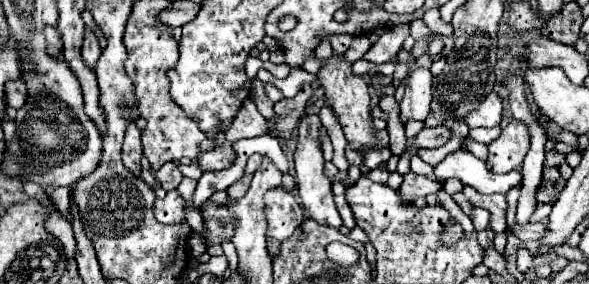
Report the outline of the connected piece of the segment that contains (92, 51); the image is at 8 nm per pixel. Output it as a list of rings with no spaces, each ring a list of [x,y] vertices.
[[[86,26],[84,44],[82,44],[82,58],[84,58],[84,62],[86,62],[88,66],[94,66],[94,64],[98,62],[100,54],[102,54],[102,50],[100,50],[100,46],[98,46],[98,38],[96,38],[96,34]]]

